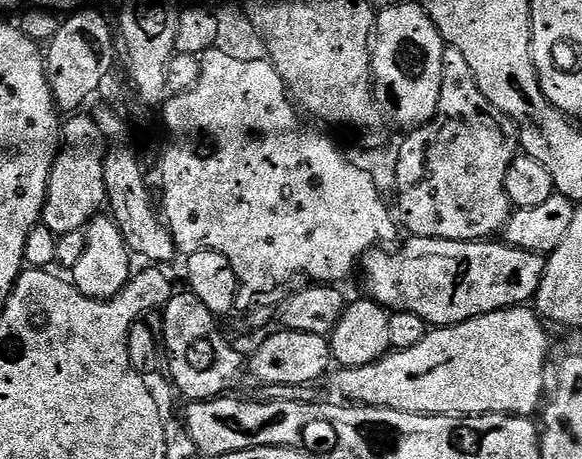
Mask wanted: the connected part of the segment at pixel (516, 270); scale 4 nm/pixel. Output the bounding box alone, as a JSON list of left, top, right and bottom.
[362,238,545,328]

